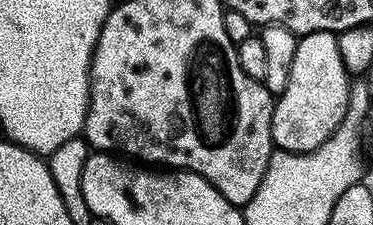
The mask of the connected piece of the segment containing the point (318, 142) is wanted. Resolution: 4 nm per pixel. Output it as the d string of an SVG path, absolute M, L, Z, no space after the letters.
M333 32L324 34L308 34L301 37L296 50L296 62L292 64L292 78L288 80L288 90L277 97L274 106L274 121L272 134L274 135L275 149L284 152L315 152L336 130L346 121L350 109L350 90L352 74L346 69L342 51L338 45L339 37Z

